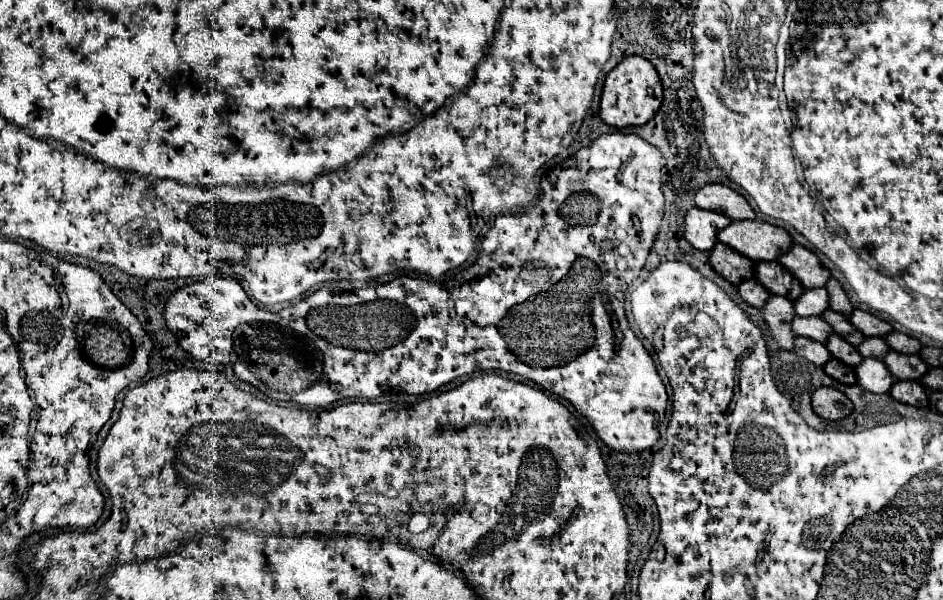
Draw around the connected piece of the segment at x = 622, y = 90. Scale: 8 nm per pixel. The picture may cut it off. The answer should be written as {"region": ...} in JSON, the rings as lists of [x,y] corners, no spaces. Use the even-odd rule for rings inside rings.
{"region":[[[628,56],[606,76],[602,104],[600,104],[600,116],[606,124],[616,126],[616,128],[640,126],[654,118],[660,104],[662,104],[662,82],[658,78],[656,68],[642,56]],[[648,88],[654,90],[652,96],[648,94]]]}

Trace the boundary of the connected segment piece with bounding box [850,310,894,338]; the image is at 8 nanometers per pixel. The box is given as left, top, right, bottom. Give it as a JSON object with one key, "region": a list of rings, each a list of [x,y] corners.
{"region":[[[854,310],[854,314],[850,316],[850,322],[852,322],[864,336],[882,336],[882,338],[884,338],[886,334],[890,334],[890,332],[894,330],[888,322],[876,318],[874,314],[864,312],[864,310]]]}

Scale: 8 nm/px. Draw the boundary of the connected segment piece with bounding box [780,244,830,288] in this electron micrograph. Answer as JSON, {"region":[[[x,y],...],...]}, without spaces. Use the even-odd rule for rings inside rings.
{"region":[[[794,244],[786,254],[782,254],[780,262],[806,288],[822,288],[828,282],[828,278],[830,278],[828,268],[822,266],[822,262],[818,260],[818,256],[814,252],[810,252],[808,248],[800,246],[800,244]]]}

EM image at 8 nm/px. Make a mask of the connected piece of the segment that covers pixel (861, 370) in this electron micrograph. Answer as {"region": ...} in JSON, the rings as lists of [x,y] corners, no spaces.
{"region":[[[864,358],[862,364],[856,366],[856,376],[858,376],[858,384],[864,390],[870,390],[874,394],[890,392],[892,384],[896,380],[892,376],[892,372],[886,368],[886,364],[876,358]]]}

